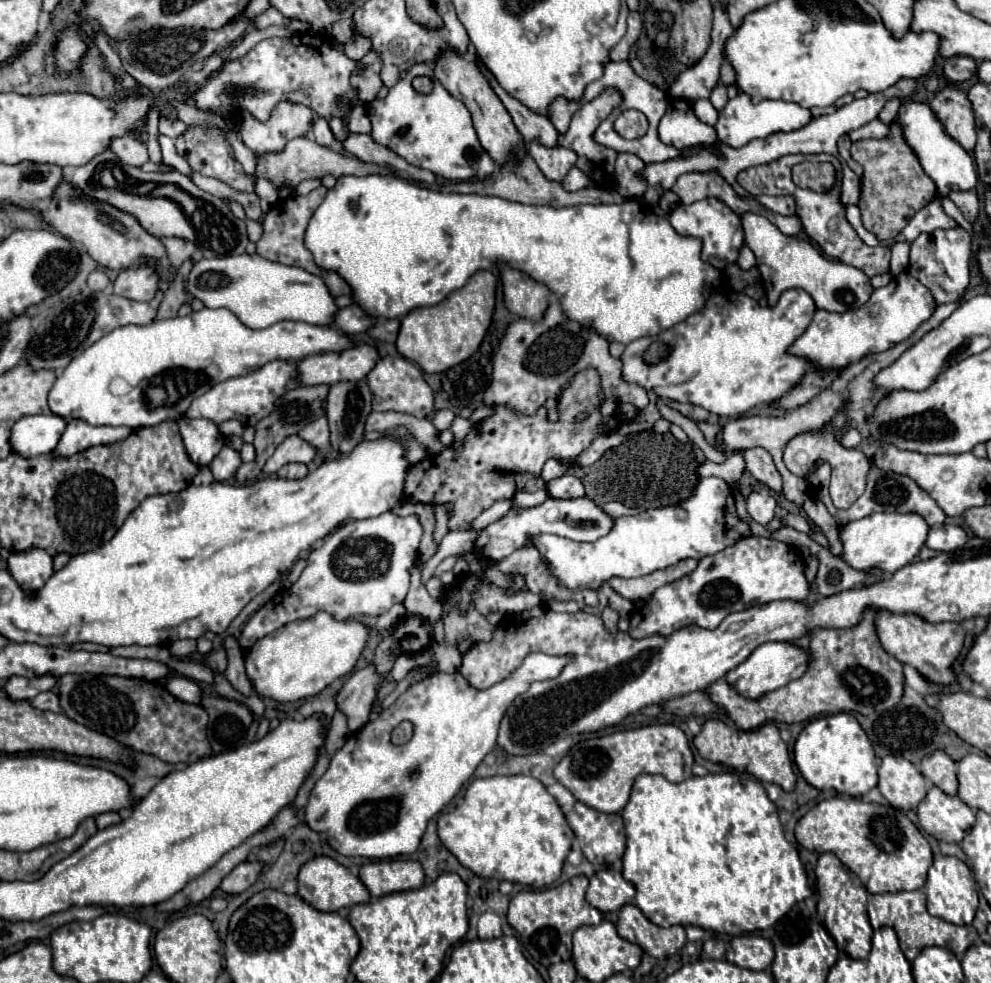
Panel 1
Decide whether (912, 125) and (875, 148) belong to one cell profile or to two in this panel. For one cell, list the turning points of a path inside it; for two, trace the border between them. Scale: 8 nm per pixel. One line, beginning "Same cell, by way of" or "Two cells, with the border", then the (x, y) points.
Two cells, with the border (897, 120), (902, 125), (905, 141), (907, 141), (909, 147), (913, 149), (915, 155), (919, 158), (923, 171), (937, 185), (938, 192)

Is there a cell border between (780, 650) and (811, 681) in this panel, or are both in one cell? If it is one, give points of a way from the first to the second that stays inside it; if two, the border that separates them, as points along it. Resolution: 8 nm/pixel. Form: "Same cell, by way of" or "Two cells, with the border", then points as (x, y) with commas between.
Two cells, with the border (752, 699), (758, 699), (771, 691), (784, 687), (795, 679), (803, 677), (812, 659), (811, 652), (808, 649)

